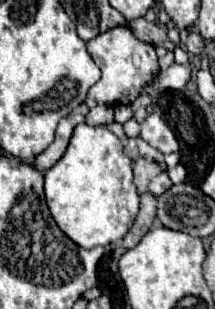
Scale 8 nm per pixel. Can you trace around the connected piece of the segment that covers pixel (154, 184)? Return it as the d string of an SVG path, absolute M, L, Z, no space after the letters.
M161 172L161 174L157 174L153 180L151 180L151 184L149 184L149 192L153 194L153 196L161 196L165 190L169 190L173 184L171 184L171 180L169 180L169 176L167 176L167 172Z

